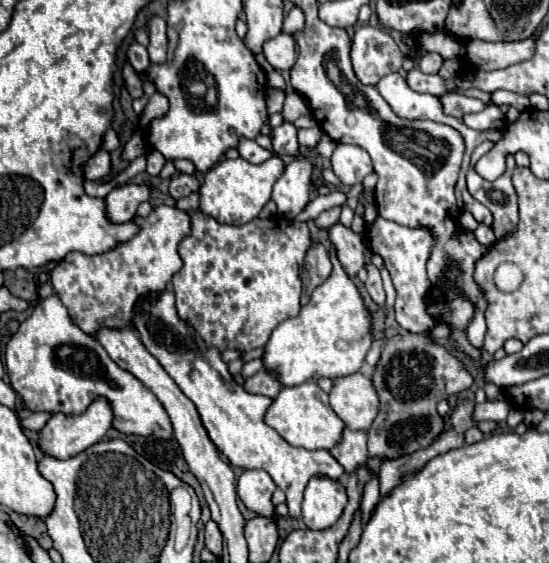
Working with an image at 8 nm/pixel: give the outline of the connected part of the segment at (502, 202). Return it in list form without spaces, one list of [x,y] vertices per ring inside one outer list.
[[[507,155],[507,171],[493,183],[479,177],[473,167],[469,167],[469,171],[467,171],[467,189],[479,203],[483,203],[493,213],[491,227],[493,227],[493,233],[497,239],[503,239],[503,231],[499,225],[503,215],[507,215],[511,219],[511,223],[513,223],[511,231],[515,231],[515,227],[517,227],[519,209],[517,209],[517,193],[511,183],[513,169],[515,169],[513,155]]]

